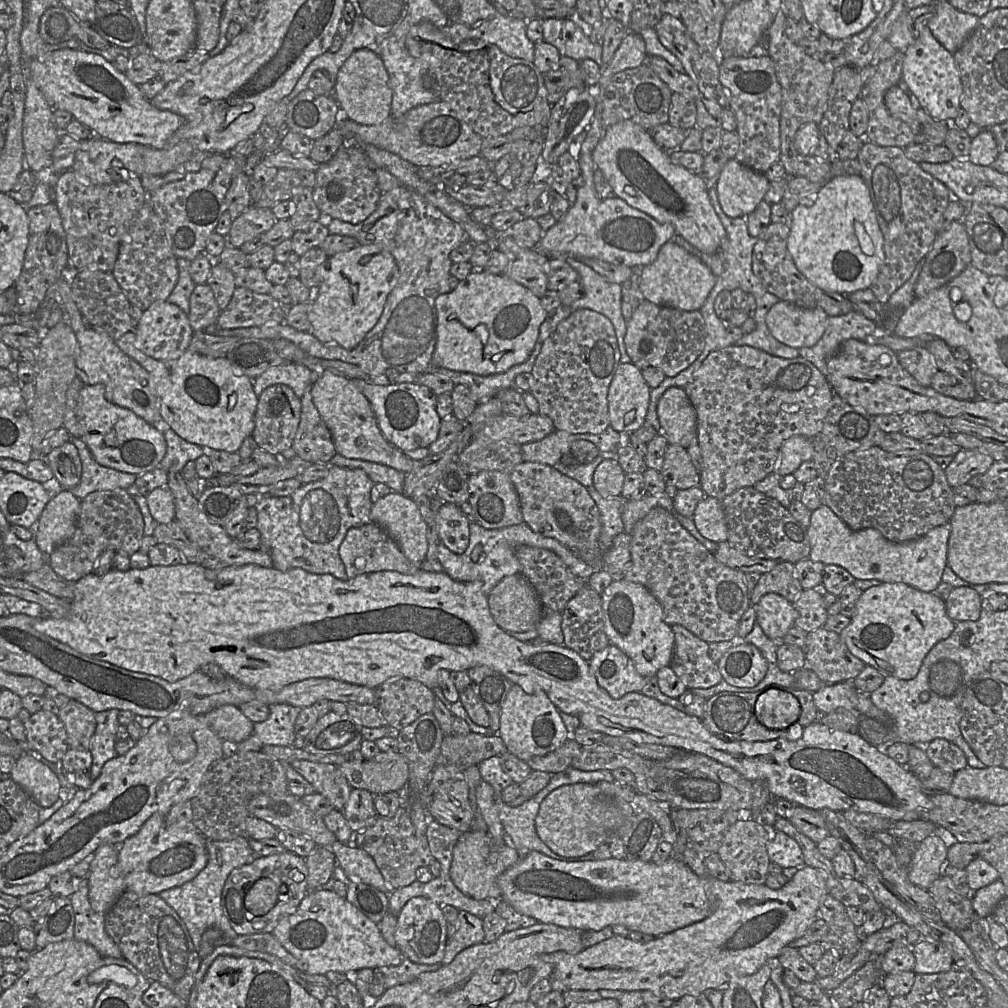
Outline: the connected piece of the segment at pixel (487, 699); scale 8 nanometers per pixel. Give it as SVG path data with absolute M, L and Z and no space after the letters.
M475 666L467 671L471 687L489 714L490 730L498 735L503 703L513 683L500 672L487 666Z

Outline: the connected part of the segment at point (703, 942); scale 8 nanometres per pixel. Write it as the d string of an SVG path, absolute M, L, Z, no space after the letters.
M687 847L682 861L703 881L704 886L715 896L713 913L694 924L656 937L648 942L639 942L621 935L584 948L576 954L557 951L541 954L540 959L553 965L553 974L571 990L649 990L656 996L673 1001L683 996L697 996L707 990L717 989L729 983L732 977L756 973L764 963L780 955L781 950L802 937L809 926L819 917L821 898L828 894L827 875L823 870L803 867L781 889L773 890L764 885L723 882L711 876L704 857Z

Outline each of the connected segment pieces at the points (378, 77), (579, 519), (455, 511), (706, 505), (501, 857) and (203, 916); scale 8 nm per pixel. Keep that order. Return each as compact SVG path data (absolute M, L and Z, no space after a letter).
M366 48L354 51L338 72L333 97L335 97L340 111L356 123L377 125L389 118L392 89L389 84L389 75L381 58Z
M530 461L516 465L509 473L509 477L517 491L524 522L534 532L557 540L571 551L582 549L586 542L598 542L601 533L600 512L582 484L551 466Z
M443 503L437 514L438 536L453 553L463 554L469 545L469 521L458 505Z
M704 497L696 507L693 520L703 537L716 543L728 541L728 526L722 501Z
M469 830L461 833L453 849L450 877L454 885L465 895L476 900L497 901L501 897L499 876L519 859L517 850L511 844L493 847L487 832Z
M246 836L226 841L206 840L206 850L207 864L196 877L181 886L164 890L158 894L182 919L197 952L202 934L208 928L219 929L224 939L234 939L238 936L223 912L222 890L230 873L247 864L254 856Z

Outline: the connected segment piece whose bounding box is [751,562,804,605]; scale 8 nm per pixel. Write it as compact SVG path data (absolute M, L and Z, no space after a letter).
M779 562L770 572L762 574L751 592L751 604L756 605L767 593L776 593L794 603L804 589L797 577L795 565Z

